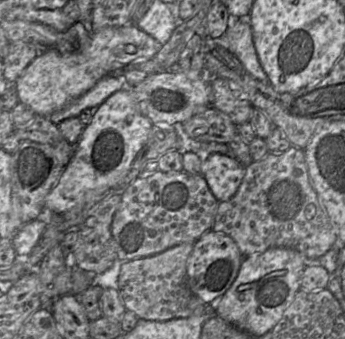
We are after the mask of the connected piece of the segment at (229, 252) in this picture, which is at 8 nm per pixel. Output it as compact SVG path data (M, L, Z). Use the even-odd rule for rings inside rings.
M214 230L206 232L195 241L187 259L187 278L191 291L207 304L222 297L236 279L243 258L231 237Z

